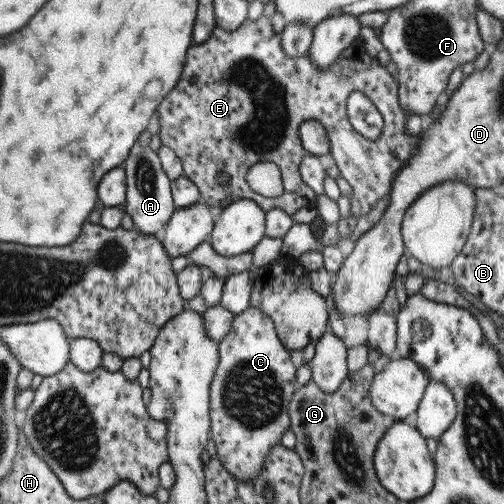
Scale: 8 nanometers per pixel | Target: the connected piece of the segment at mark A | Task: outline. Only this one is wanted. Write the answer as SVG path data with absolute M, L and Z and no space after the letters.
M136 140L131 145L129 154L122 162L121 168L124 170L124 184L126 185L124 211L131 217L133 228L143 235L160 235L175 208L170 193L171 181L161 169L158 153L151 150L149 145L143 146Z

